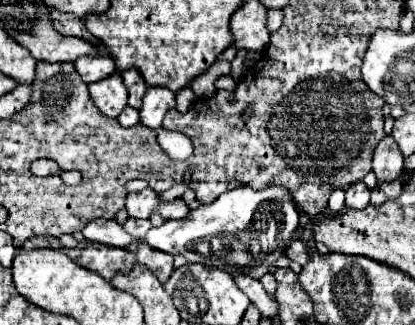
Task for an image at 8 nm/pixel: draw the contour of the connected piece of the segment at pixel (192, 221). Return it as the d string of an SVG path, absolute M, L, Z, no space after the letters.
M245 184L243 186L235 186L233 190L221 194L215 202L201 204L197 210L191 210L187 214L187 218L169 220L169 222L165 222L159 228L151 228L143 240L151 248L157 248L157 250L163 250L163 252L169 252L169 254L181 252L187 258L187 262L201 262L201 264L209 264L209 266L219 266L219 268L225 268L227 272L229 270L241 270L239 266L229 266L221 258L215 258L207 244L209 244L211 236L239 234L243 230L249 230L255 210L261 210L261 212L267 210L271 214L277 214L277 222L281 226L281 246L277 248L277 252L283 254L287 250L287 246L293 242L291 234L299 226L299 208L295 208L295 200L291 200L291 192L287 192L287 188L275 186L275 184L267 186L263 190L247 188Z

